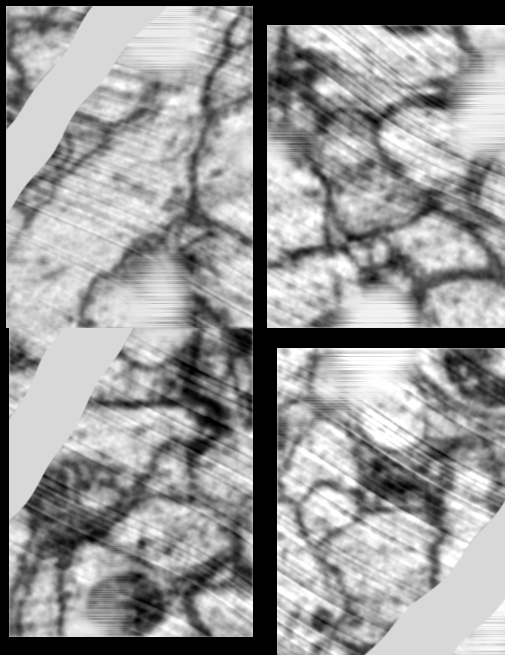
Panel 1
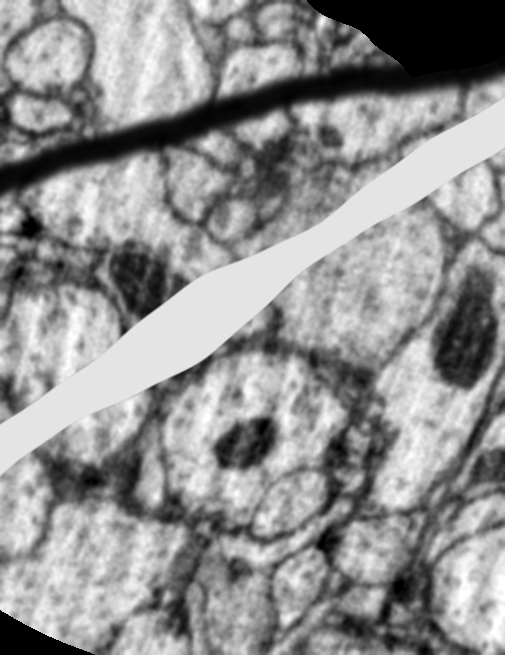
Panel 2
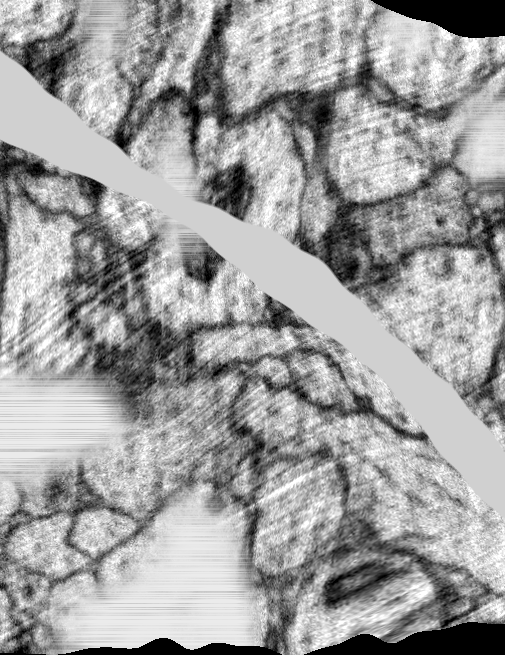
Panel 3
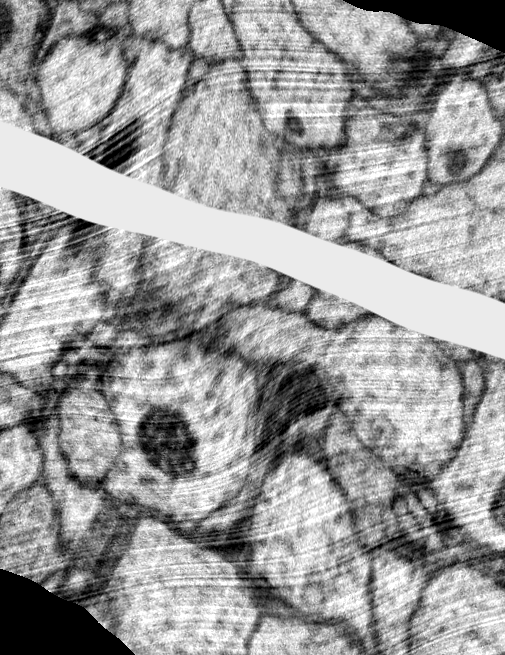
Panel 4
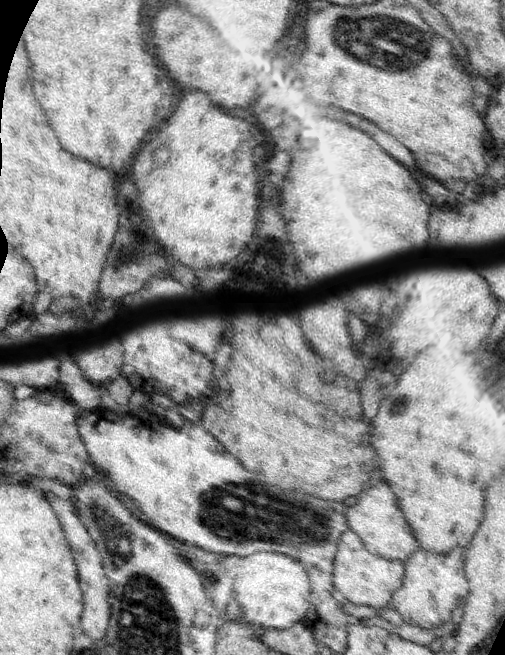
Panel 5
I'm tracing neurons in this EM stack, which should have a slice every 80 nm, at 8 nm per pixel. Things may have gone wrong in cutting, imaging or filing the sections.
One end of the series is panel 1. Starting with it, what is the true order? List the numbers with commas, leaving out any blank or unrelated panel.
1, 3, 4, 2, 5

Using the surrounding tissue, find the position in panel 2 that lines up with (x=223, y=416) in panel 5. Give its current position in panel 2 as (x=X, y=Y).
(x=356, y=357)

